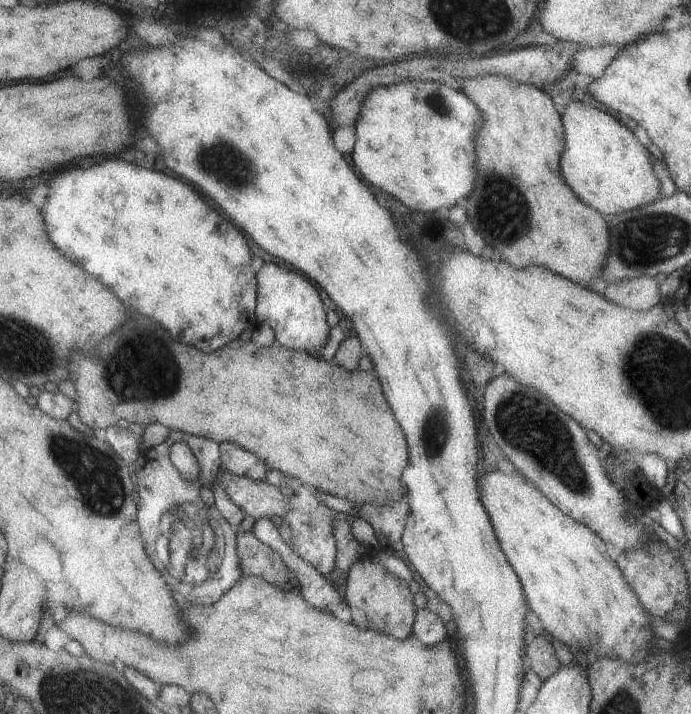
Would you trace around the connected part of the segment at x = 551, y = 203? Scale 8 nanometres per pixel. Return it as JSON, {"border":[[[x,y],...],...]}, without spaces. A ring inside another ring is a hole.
{"border":[[[475,76],[459,79],[458,84],[458,89],[477,106],[483,120],[483,126],[477,130],[475,144],[477,172],[473,192],[462,202],[475,232],[481,234],[485,245],[515,268],[537,264],[569,279],[573,284],[588,287],[592,278],[601,278],[601,268],[609,252],[609,228],[606,218],[579,202],[561,180],[557,156],[563,144],[563,126],[551,97],[542,89],[513,82],[507,76]]]}

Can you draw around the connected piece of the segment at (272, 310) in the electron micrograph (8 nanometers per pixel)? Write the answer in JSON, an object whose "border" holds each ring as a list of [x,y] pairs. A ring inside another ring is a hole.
{"border":[[[271,262],[262,264],[255,278],[256,321],[267,323],[281,346],[317,355],[317,350],[321,344],[325,344],[330,329],[325,321],[327,309],[323,308],[317,290],[301,274]]]}

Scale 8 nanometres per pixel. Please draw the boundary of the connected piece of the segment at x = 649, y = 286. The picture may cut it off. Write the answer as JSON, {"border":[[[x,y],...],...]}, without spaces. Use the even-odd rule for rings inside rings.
{"border":[[[647,276],[608,283],[602,296],[619,306],[637,311],[649,310],[663,300],[655,278],[647,278]]]}

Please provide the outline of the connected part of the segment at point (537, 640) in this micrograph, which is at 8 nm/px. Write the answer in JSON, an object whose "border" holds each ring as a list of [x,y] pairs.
{"border":[[[544,633],[537,635],[527,646],[527,656],[529,656],[527,658],[528,667],[533,670],[541,682],[553,676],[560,667],[551,645],[551,639]]]}

